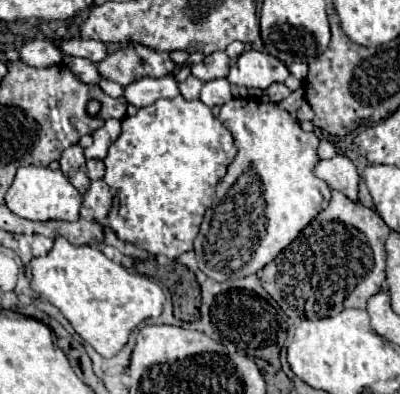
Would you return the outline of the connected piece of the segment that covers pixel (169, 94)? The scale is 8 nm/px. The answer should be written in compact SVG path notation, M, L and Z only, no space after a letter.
M163 76L163 78L141 78L137 82L131 82L125 86L123 96L127 98L129 104L143 108L159 98L175 98L179 96L179 86L173 76Z

